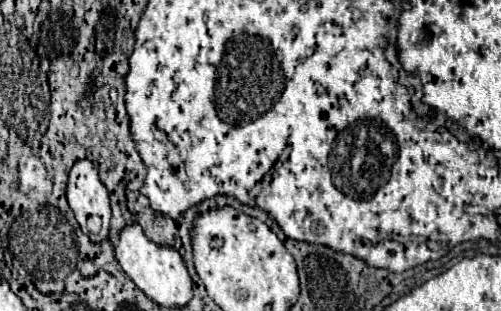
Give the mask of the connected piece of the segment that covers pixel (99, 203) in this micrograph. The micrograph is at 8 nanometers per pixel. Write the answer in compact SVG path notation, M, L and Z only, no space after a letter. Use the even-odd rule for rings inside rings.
M80 160L70 170L70 182L66 186L68 204L82 228L82 232L90 238L90 242L98 244L108 238L110 232L110 200L108 190L98 178L96 168L88 160ZM98 216L102 220L102 226L96 234L92 234L86 226L88 218Z

